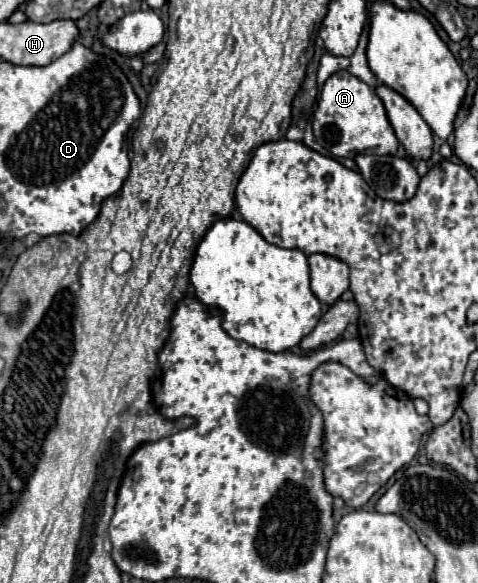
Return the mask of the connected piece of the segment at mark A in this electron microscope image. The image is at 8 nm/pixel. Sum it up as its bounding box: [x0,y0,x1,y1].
[312,71,398,157]

